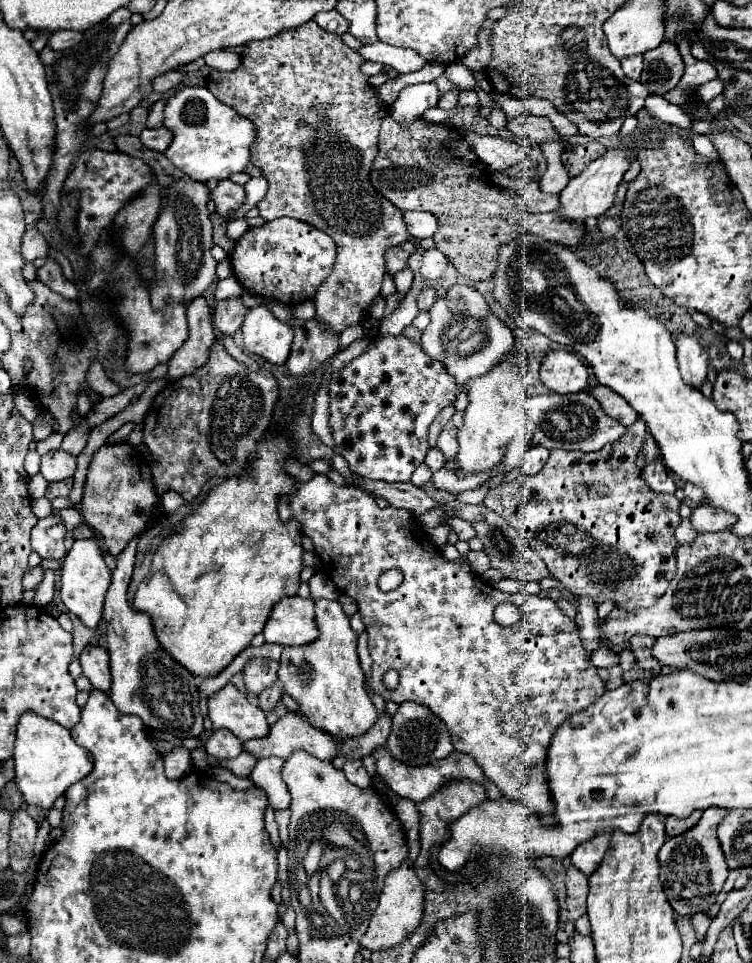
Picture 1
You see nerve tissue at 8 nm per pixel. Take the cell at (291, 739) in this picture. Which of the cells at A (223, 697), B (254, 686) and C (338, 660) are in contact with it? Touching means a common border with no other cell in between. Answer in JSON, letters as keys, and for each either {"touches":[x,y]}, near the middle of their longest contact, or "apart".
{"A":{"touches":[258,737]},"B":"apart","C":{"touches":[318,728]}}

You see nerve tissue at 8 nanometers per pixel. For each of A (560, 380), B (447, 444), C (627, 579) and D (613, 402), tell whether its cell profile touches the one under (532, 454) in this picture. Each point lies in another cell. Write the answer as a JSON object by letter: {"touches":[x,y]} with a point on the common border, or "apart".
{"A":"apart","B":"apart","C":{"touches":[540,470]},"D":"apart"}

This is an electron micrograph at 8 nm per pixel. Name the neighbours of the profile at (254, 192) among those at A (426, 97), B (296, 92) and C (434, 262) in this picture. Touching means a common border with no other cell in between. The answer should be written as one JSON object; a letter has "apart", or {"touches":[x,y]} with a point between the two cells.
{"A":"apart","B":{"touches":[266,190]},"C":"apart"}

